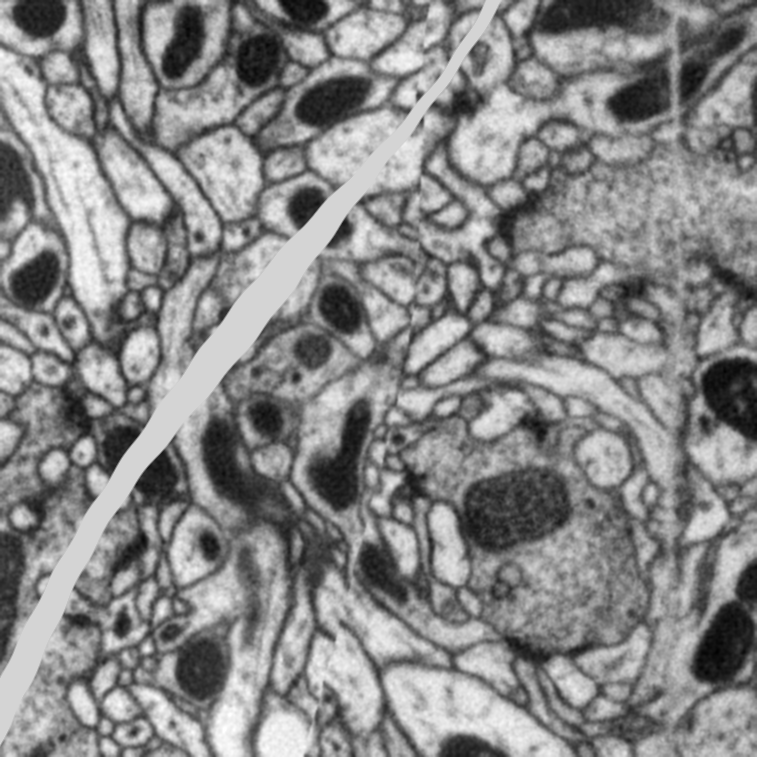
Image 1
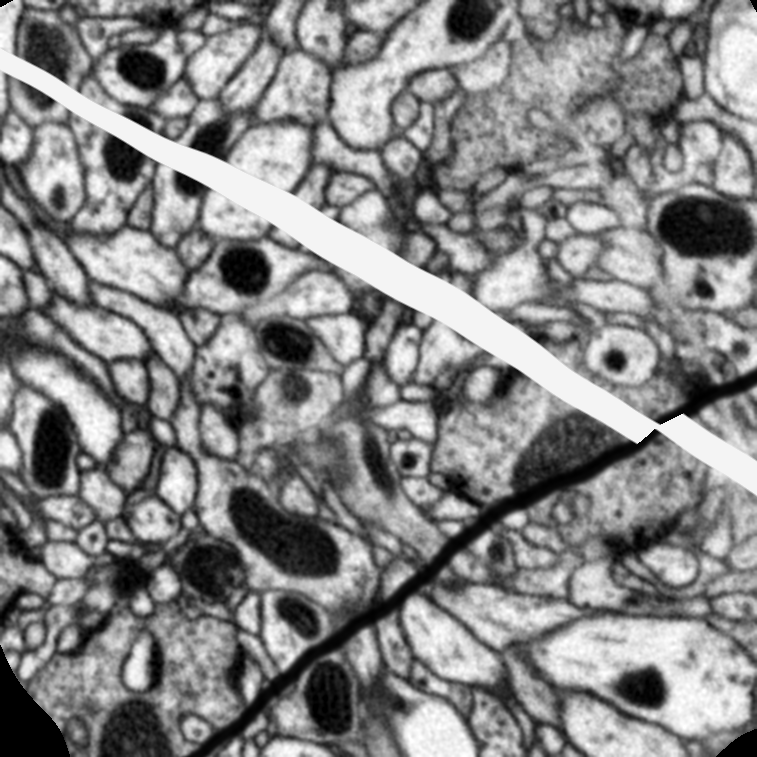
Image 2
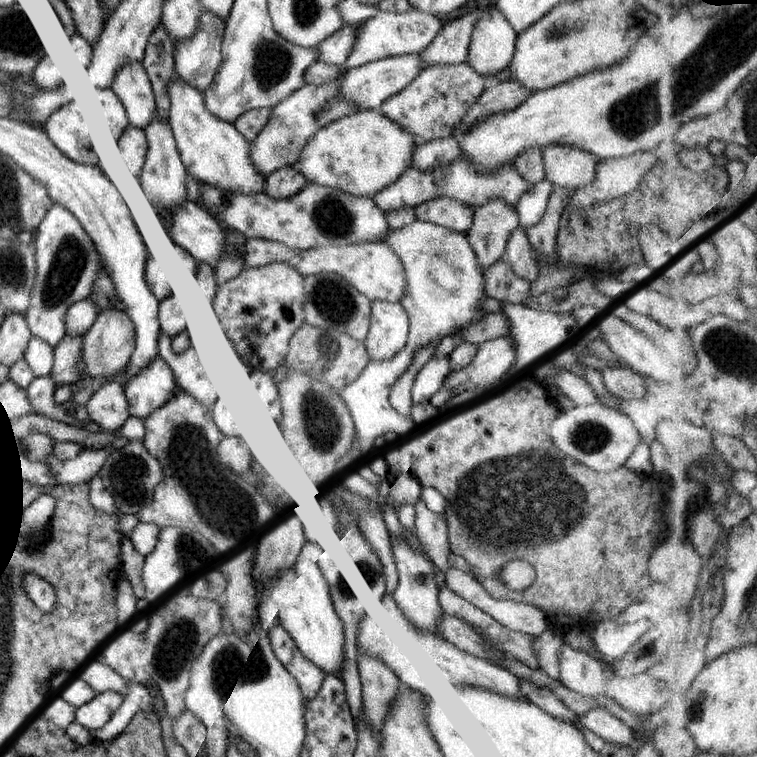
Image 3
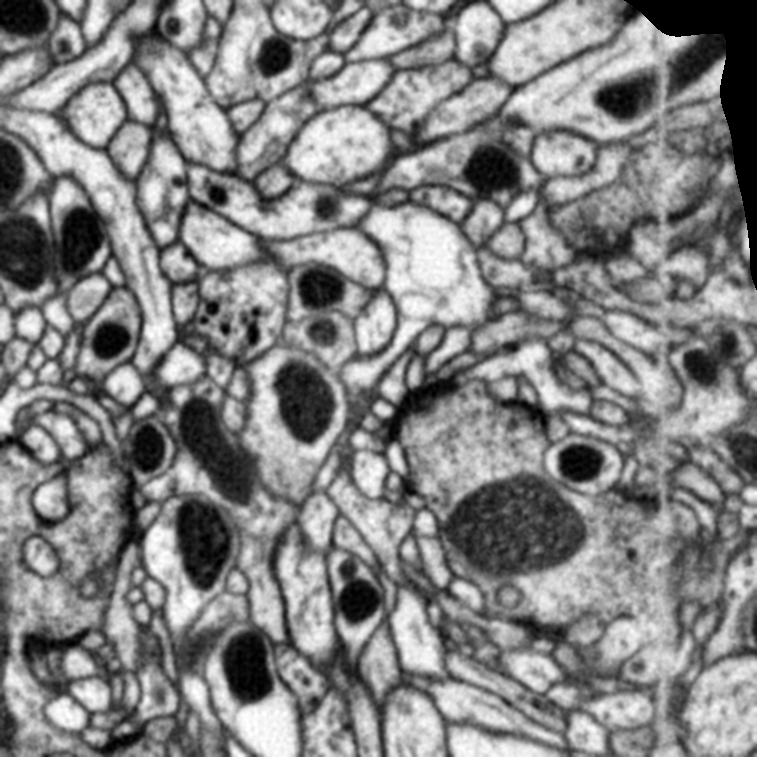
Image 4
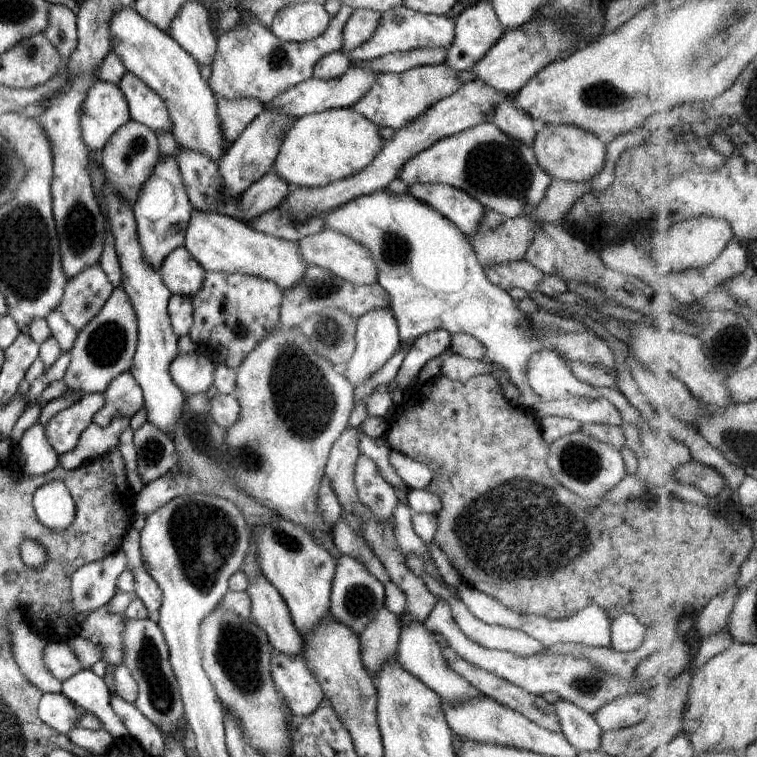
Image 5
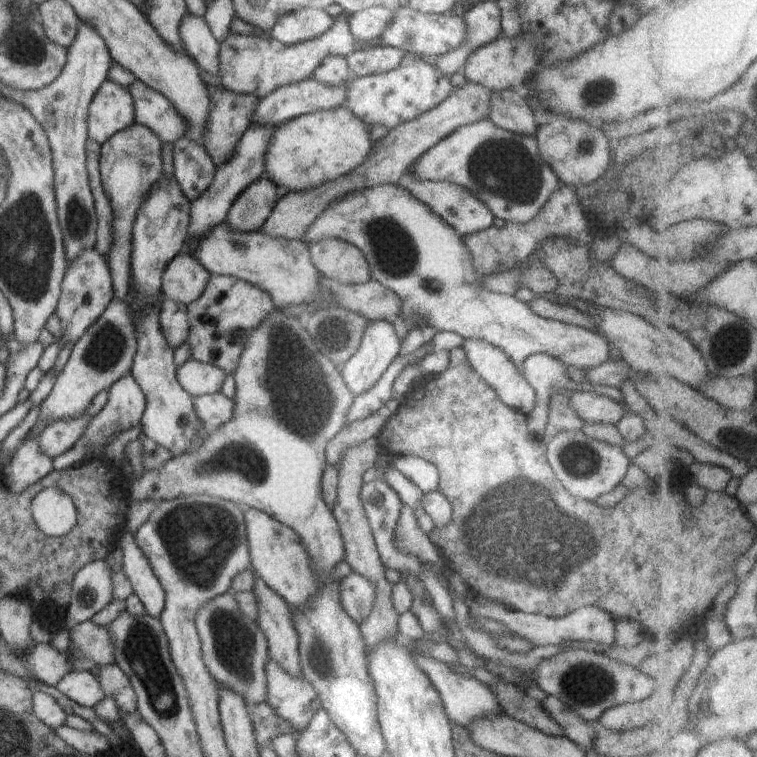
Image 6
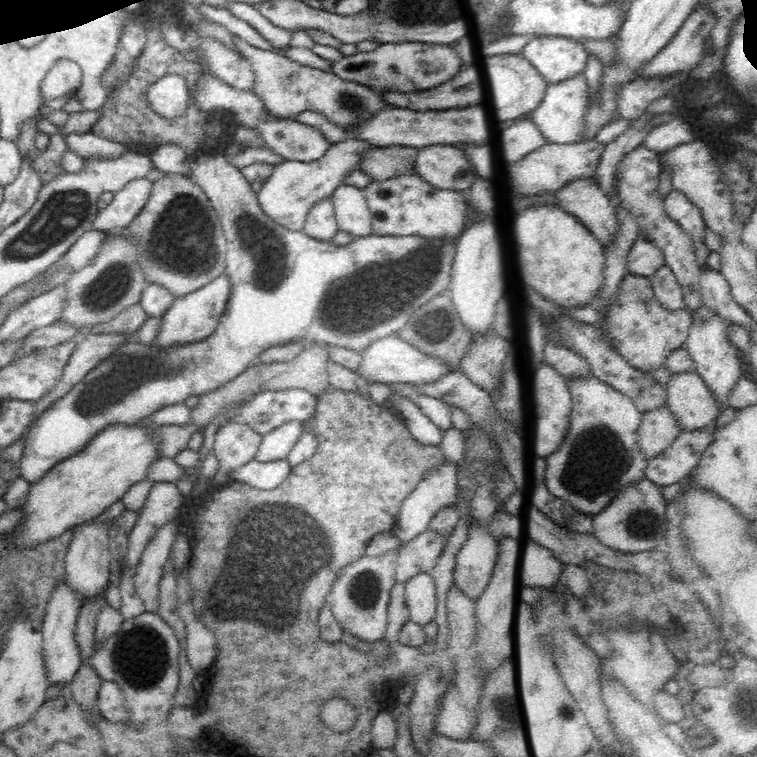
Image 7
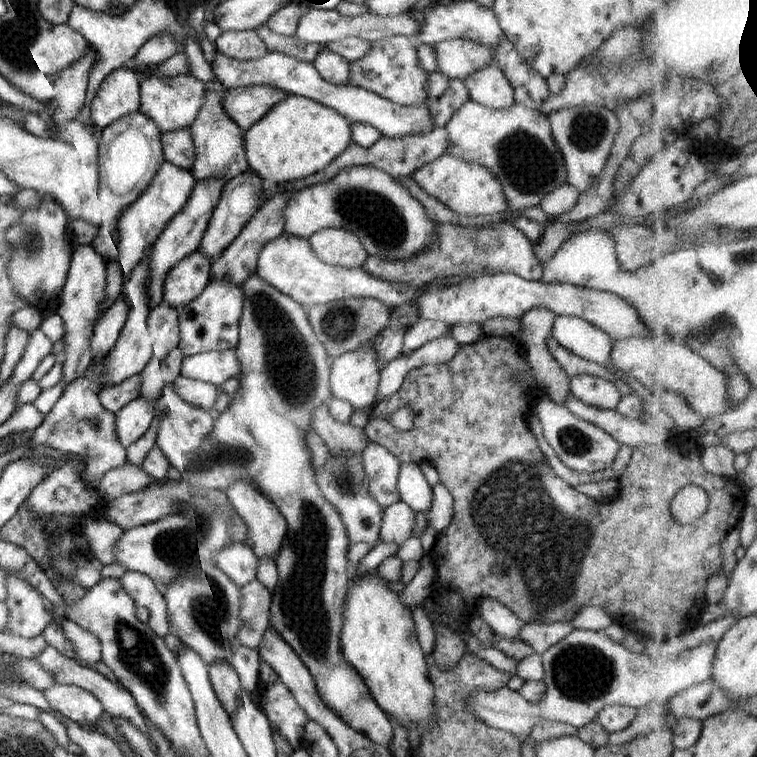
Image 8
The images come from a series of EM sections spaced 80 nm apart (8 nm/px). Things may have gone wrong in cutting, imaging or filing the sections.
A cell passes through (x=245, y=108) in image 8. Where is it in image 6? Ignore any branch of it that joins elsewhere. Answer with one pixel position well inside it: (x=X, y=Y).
(x=285, y=103)

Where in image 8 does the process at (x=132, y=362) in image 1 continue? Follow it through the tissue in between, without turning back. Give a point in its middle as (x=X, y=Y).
(x=213, y=366)

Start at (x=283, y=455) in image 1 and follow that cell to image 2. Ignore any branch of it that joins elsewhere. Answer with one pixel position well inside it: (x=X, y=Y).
(x=296, y=497)

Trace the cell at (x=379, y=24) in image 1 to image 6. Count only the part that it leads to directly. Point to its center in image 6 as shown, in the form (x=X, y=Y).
(x=418, y=34)

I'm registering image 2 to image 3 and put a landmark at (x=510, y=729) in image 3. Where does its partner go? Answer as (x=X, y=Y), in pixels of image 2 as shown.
(x=642, y=654)

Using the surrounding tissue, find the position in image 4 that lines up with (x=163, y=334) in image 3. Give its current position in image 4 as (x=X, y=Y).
(x=175, y=309)

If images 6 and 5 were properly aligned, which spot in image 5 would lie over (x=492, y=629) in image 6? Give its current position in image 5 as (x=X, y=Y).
(x=492, y=629)

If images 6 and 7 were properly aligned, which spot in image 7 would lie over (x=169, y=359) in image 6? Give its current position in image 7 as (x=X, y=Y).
(x=361, y=169)

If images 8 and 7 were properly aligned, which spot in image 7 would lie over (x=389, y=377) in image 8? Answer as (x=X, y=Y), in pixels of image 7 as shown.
(x=386, y=394)

